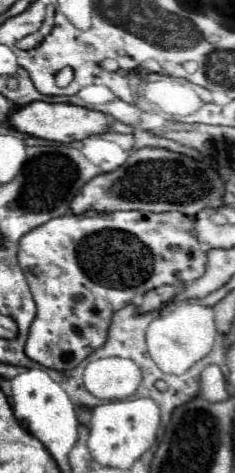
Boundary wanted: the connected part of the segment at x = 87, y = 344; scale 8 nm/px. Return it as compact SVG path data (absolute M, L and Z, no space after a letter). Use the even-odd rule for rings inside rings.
M88 210L84 214L66 214L60 218L52 218L50 222L34 228L30 234L22 236L18 242L18 262L30 290L34 294L34 302L38 306L38 314L30 326L26 356L46 368L54 370L72 370L76 368L90 352L102 348L108 340L108 328L112 314L126 304L132 304L136 296L142 296L158 286L176 284L176 282L192 282L198 280L206 270L208 248L198 240L194 230L194 218L182 212L96 212ZM134 238L142 242L142 246L134 246Z

